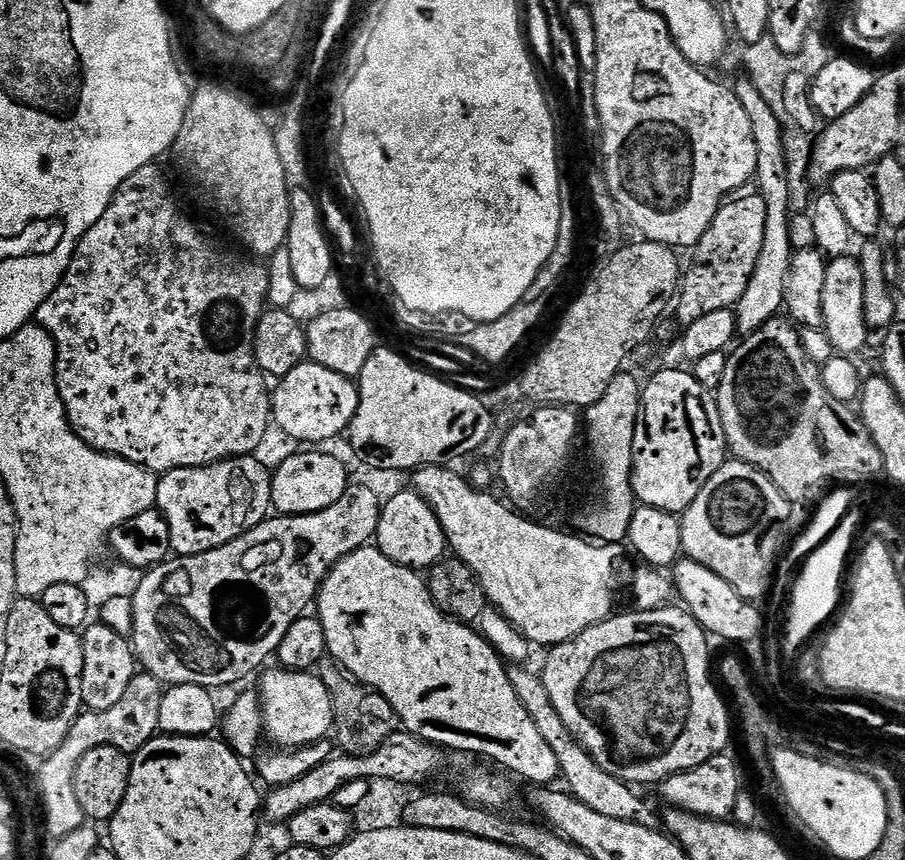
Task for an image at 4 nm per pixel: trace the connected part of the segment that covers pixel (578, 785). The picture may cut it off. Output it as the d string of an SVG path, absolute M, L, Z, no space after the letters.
M507 665L506 670L514 692L518 694L530 718L534 719L534 724L541 731L546 744L554 751L555 760L560 766L561 777L567 782L565 784L567 791L589 806L590 810L595 810L598 814L605 815L606 818L634 822L647 829L658 830L662 824L659 813L656 814L649 804L635 793L637 791L631 785L614 778L613 775L606 774L594 762L592 756L577 743L576 737L570 734L569 728L562 722L562 718L559 717L550 701L550 694L546 691L543 677L537 671L536 673L530 671L530 668L525 665Z

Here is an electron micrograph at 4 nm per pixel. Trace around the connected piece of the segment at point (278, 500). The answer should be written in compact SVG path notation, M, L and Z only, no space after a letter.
M297 450L272 472L272 507L281 516L305 516L326 510L346 494L348 468L324 450Z

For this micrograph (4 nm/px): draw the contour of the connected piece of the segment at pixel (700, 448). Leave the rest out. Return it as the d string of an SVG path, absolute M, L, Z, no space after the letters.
M668 368L658 373L649 384L643 385L632 455L632 493L643 507L683 514L694 498L702 494L706 482L710 482L710 478L714 478L716 471L726 463L728 455L728 443L715 395L701 386L691 371L679 372L676 368Z

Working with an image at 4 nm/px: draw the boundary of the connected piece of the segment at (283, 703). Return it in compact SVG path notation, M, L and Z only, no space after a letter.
M272 666L260 678L258 695L264 713L264 731L267 739L276 743L273 745L284 750L305 748L308 744L316 744L325 739L333 731L330 690L326 690L319 675L312 672L291 672L289 668Z

